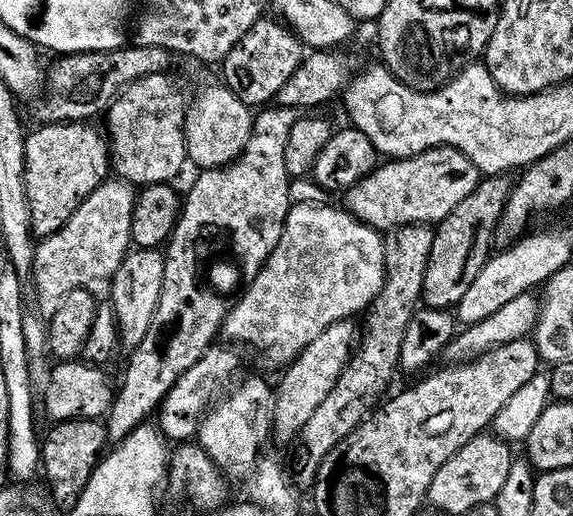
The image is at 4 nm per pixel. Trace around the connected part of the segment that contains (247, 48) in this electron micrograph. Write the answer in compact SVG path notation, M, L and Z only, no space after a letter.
M262 19L243 35L243 39L227 55L223 63L225 69L224 84L229 86L229 90L242 102L250 107L263 107L270 104L287 87L287 79L299 71L299 67L304 63L307 56L306 46L300 37L280 20Z

